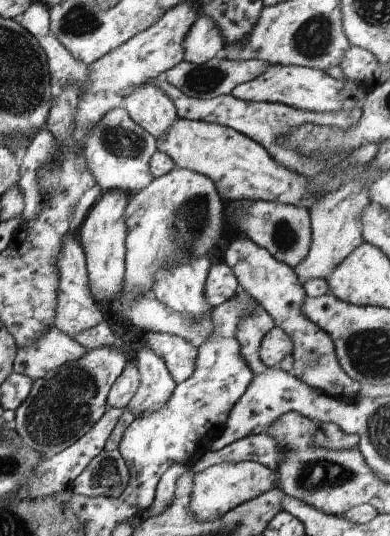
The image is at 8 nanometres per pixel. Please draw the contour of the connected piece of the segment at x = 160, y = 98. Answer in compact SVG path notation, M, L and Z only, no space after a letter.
M140 84L124 97L130 118L155 139L163 137L179 119L173 100L155 84Z

